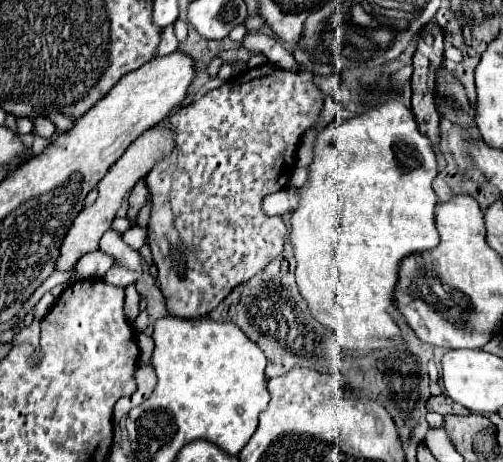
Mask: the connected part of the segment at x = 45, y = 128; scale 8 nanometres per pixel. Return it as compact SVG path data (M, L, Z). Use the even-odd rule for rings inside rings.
M37 117L33 121L34 132L41 137L52 137L54 135L54 125L50 125L47 117Z

